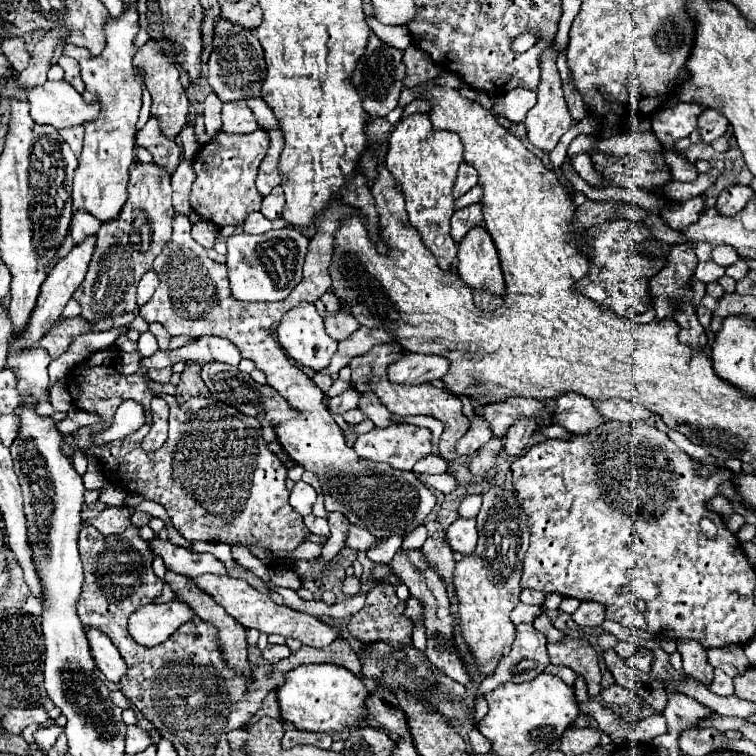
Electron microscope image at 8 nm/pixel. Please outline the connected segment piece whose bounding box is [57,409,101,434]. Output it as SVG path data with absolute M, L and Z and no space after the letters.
M72 410L67 414L65 420L57 423L57 428L63 434L72 433L78 428L88 426L100 421L100 417L96 414L90 414L81 410Z

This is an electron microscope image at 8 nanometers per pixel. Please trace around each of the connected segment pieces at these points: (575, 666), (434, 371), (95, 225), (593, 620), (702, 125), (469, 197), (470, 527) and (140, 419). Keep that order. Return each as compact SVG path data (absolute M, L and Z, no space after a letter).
M566 636L564 642L548 644L550 664L562 664L582 674L588 684L588 694L594 698L600 694L600 668L592 646L584 638Z
M404 354L388 366L388 378L396 384L420 384L444 378L450 362L438 354Z
M76 210L76 212L74 212L74 218L72 218L72 224L70 224L70 236L72 236L72 240L78 244L78 242L82 242L86 236L96 234L98 228L100 228L100 222L98 222L92 214L88 214L88 212L84 212L84 210Z
M582 602L572 614L572 620L580 626L600 626L606 620L606 608L600 602Z
M706 108L706 110L698 116L696 130L700 132L702 140L704 140L706 144L710 144L712 140L720 138L720 136L728 130L728 120L726 120L722 114L718 114L716 110Z
M476 184L472 190L468 190L466 196L460 196L460 202L456 204L456 208L462 208L462 206L468 206L468 204L474 204L482 198L482 186Z
M458 516L446 530L446 538L450 542L450 546L456 552L462 554L472 554L476 540L478 540L478 532L476 532L476 518L462 518Z
M122 400L120 408L116 410L114 422L110 428L106 428L102 434L98 434L98 442L106 444L106 442L114 442L118 438L126 438L134 432L138 432L144 426L146 418L144 418L144 408L134 402L134 400Z

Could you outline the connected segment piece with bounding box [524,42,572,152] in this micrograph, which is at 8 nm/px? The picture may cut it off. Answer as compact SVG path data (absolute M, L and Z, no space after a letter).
M550 42L542 54L540 54L540 84L538 84L538 100L534 104L532 110L528 110L526 118L524 118L524 126L528 130L528 140L540 148L540 150L554 150L554 146L558 144L560 136L572 126L572 118L570 118L570 112L566 108L566 102L564 102L564 94L562 94L562 86L560 86L560 74L558 74L558 68L556 68L556 48L554 48L554 42Z

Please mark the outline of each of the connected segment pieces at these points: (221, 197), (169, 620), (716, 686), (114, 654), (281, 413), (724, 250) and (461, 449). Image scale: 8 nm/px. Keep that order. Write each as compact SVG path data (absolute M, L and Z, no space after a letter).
M258 128L256 132L250 134L228 134L228 132L218 132L208 144L200 146L196 158L192 160L192 166L198 174L192 194L190 194L190 204L192 210L216 224L216 226L242 226L246 216L250 212L260 210L262 196L256 190L256 174L262 158L266 156L268 150L268 134L266 130Z
M182 600L150 604L138 608L130 616L128 630L136 642L142 642L142 646L156 646L158 642L164 642L170 634L174 634L174 630L190 618L194 618L194 610Z
M714 670L714 680L710 684L710 690L714 694L732 694L734 692L732 678L728 674L724 674L722 670Z
M88 628L88 634L90 648L94 650L94 662L98 662L98 670L102 670L110 682L120 684L120 680L126 676L126 662L122 660L118 648L100 630Z
M208 362L202 368L202 380L208 386L210 394L214 400L220 400L228 406L234 406L238 412L246 414L246 416L254 416L260 422L266 422L270 426L280 424L280 422L288 422L292 418L298 418L300 412L294 410L276 390L270 390L268 384L258 384L250 378L250 374L240 372L236 366L226 366L222 362Z
M722 244L722 246L714 248L712 260L714 260L716 264L720 264L720 266L730 266L730 264L734 264L736 260L740 260L740 254L734 250L734 246Z
M476 418L472 422L470 430L456 442L456 452L458 452L458 456L474 456L476 450L490 438L492 438L490 426L486 426L486 422L482 422L482 418Z

